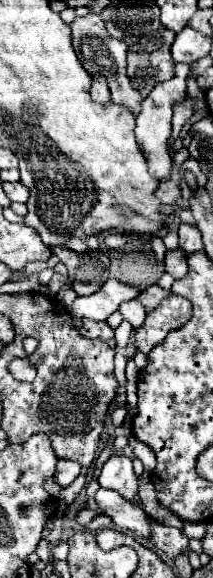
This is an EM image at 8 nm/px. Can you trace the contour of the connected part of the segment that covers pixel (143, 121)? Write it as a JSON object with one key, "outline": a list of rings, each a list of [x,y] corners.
{"outline":[[[181,68],[175,72],[175,76],[169,82],[159,84],[153,92],[149,92],[147,98],[141,100],[141,112],[137,114],[137,124],[135,124],[135,136],[137,136],[137,144],[143,148],[143,154],[149,160],[151,166],[151,174],[159,180],[169,176],[171,170],[171,156],[169,156],[169,146],[167,140],[171,136],[171,116],[173,116],[173,106],[177,102],[183,102],[187,98],[187,88],[185,88],[185,80],[187,80],[187,68]]]}

